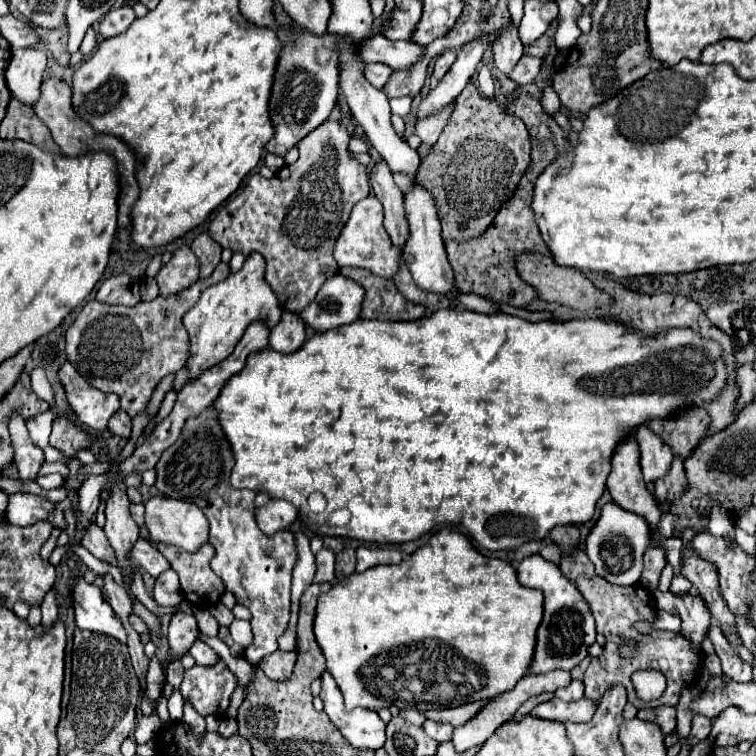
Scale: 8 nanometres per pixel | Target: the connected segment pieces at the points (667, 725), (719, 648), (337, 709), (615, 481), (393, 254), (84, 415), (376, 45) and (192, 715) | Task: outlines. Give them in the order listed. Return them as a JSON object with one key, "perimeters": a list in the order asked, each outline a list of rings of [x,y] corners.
{"perimeters":[[[[660,705],[656,709],[640,709],[638,717],[658,723],[664,733],[674,731],[674,727],[676,727],[676,709],[670,705]]],[[[718,625],[710,627],[708,633],[706,633],[706,637],[708,637],[708,639],[714,643],[714,647],[716,647],[716,653],[718,653],[718,657],[720,657],[720,661],[722,661],[724,675],[728,675],[728,677],[732,677],[734,681],[740,681],[740,683],[752,679],[752,665],[740,659],[740,655],[732,649],[732,645],[728,643],[728,639],[724,637],[724,633],[720,631]]],[[[328,671],[322,673],[322,701],[324,711],[330,721],[338,727],[344,739],[356,749],[378,749],[384,745],[384,729],[386,723],[372,709],[354,709],[346,711],[342,691]]],[[[628,435],[620,441],[612,455],[612,471],[608,475],[608,489],[612,501],[620,507],[644,515],[656,533],[660,511],[656,499],[646,491],[642,471],[640,471],[640,449],[634,435]]],[[[368,195],[366,199],[356,203],[334,247],[334,259],[338,261],[340,267],[364,267],[380,277],[394,277],[398,273],[402,251],[390,241],[382,221],[384,221],[382,203],[376,199],[376,195]]],[[[70,361],[62,365],[60,381],[76,419],[94,431],[104,431],[108,427],[108,419],[120,409],[120,397],[92,387]]],[[[376,33],[372,39],[368,39],[368,47],[364,47],[364,61],[378,61],[390,65],[396,71],[408,71],[424,57],[424,51],[426,47],[416,41],[392,41]]],[[[186,701],[183,707],[182,720],[192,727],[193,733],[197,737],[202,737],[206,731],[206,723],[203,716],[201,716],[193,707],[190,701]]]]}

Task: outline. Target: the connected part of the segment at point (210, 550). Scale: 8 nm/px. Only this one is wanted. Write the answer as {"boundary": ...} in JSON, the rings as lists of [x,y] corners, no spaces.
{"boundary":[[[162,543],[154,545],[162,551],[162,555],[170,561],[172,569],[180,575],[184,597],[194,607],[206,609],[222,599],[224,583],[210,569],[210,559],[214,557],[214,547],[210,543],[204,543],[204,547],[200,547],[200,551],[196,553],[186,553],[178,547],[168,547]]]}

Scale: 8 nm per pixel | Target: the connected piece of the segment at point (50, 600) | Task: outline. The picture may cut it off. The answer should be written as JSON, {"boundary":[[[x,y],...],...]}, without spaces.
{"boundary":[[[50,589],[42,601],[42,625],[52,625],[58,619],[56,589]]]}

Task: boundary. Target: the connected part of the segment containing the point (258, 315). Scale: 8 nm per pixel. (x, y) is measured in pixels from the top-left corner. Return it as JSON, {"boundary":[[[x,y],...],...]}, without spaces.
{"boundary":[[[252,251],[240,271],[232,273],[222,283],[208,287],[208,291],[204,291],[204,295],[200,297],[200,303],[196,303],[192,311],[188,311],[188,315],[184,317],[184,325],[192,335],[192,345],[188,355],[190,379],[200,375],[204,369],[210,369],[212,365],[224,361],[234,351],[236,343],[242,339],[250,323],[266,321],[270,329],[278,323],[282,307],[264,279],[264,269],[266,269],[266,259],[260,253]]]}

